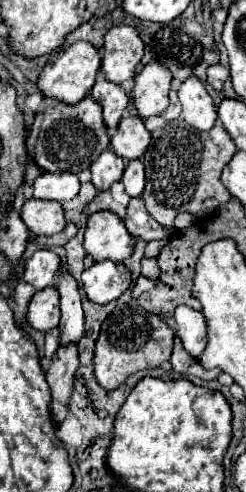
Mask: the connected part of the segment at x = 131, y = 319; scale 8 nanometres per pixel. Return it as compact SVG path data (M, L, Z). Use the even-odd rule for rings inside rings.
M136 304L116 306L112 316L104 320L96 342L94 352L96 378L106 390L116 390L130 374L146 368L158 368L162 362L170 360L174 338L176 330L162 316L148 312Z

